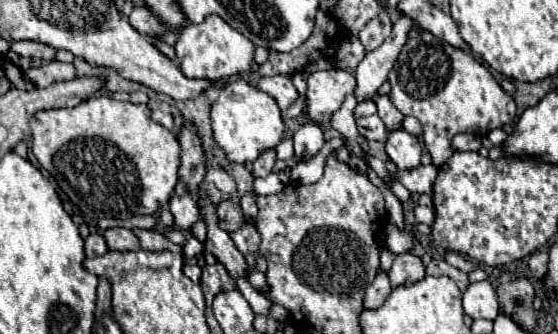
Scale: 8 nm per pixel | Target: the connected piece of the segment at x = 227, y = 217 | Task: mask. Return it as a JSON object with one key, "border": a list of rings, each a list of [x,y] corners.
{"border":[[[222,201],[220,205],[216,205],[216,215],[220,219],[220,227],[228,233],[238,231],[246,223],[240,205],[232,203],[232,201]]]}

